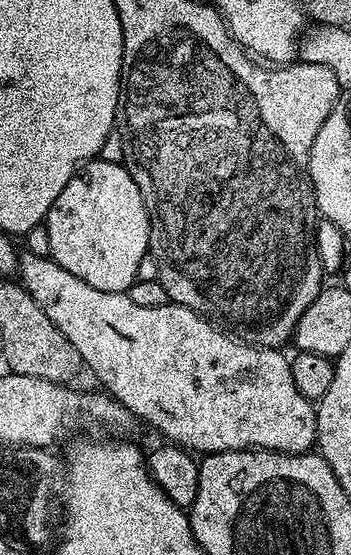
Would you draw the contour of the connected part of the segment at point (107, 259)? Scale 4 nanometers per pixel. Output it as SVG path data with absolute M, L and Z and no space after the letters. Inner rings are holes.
M100 158L88 160L76 172L69 186L57 194L57 202L53 202L47 212L45 227L49 230L50 259L69 270L69 274L77 274L81 282L89 282L89 286L97 286L97 290L106 292L126 292L135 283L137 266L151 246L151 216L141 198L141 190L137 190L137 182L133 182L122 164L105 162Z

